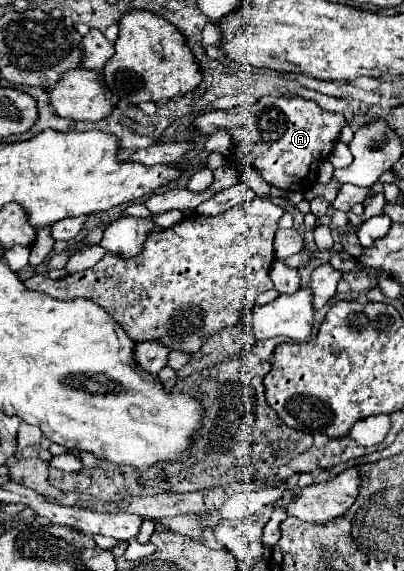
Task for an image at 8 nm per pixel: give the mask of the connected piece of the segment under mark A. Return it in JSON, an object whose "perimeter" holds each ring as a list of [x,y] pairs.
{"perimeter":[[[262,96],[254,104],[242,104],[230,110],[212,110],[192,122],[198,134],[204,136],[224,128],[232,136],[232,160],[240,171],[251,166],[260,172],[266,184],[292,192],[306,192],[316,184],[318,166],[332,152],[344,124],[346,120],[342,114],[326,112],[316,102],[300,96]]]}

